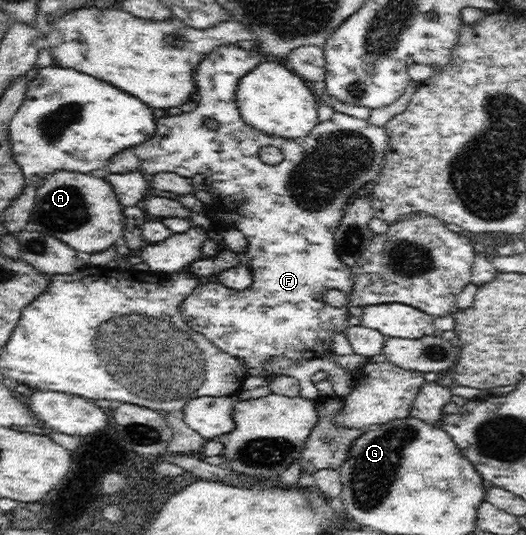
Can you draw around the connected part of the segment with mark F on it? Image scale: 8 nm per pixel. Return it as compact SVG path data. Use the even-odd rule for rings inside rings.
M236 44L215 47L210 51L210 57L202 60L194 71L198 93L204 93L198 107L192 113L156 119L156 133L152 139L146 139L134 147L133 152L140 158L139 169L147 176L166 171L188 177L202 173L203 183L215 198L213 204L206 205L211 229L223 231L234 227L246 236L248 247L245 256L249 258L248 266L254 277L252 285L244 291L226 290L220 282L197 285L181 303L180 314L191 329L208 338L219 350L242 358L248 375L267 377L269 373L263 365L272 358L284 356L295 362L328 357L333 353L330 346L334 335L346 333L350 326L349 305L332 307L323 301L323 293L327 289L346 291L349 295L354 285L352 268L341 261L336 253L334 231L340 225L348 199L353 199L356 191L378 179L385 162L387 133L386 127L378 127L367 120L339 112L334 112L330 121L318 123L302 139L272 138L264 131L244 125L236 105L236 91L240 79L253 71L262 60L258 48L246 51ZM208 117L218 121L220 127L216 131L206 127ZM264 145L278 147L283 153L283 160L276 165L262 163L258 151Z

